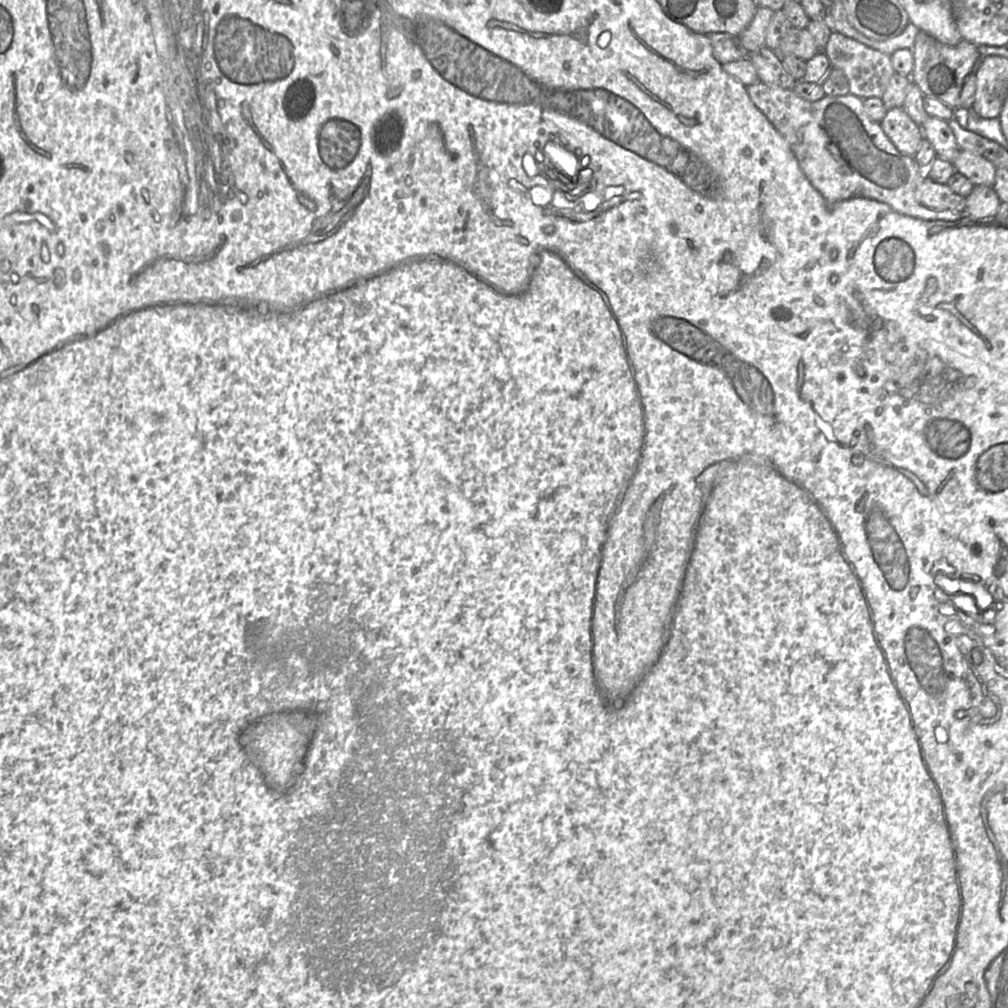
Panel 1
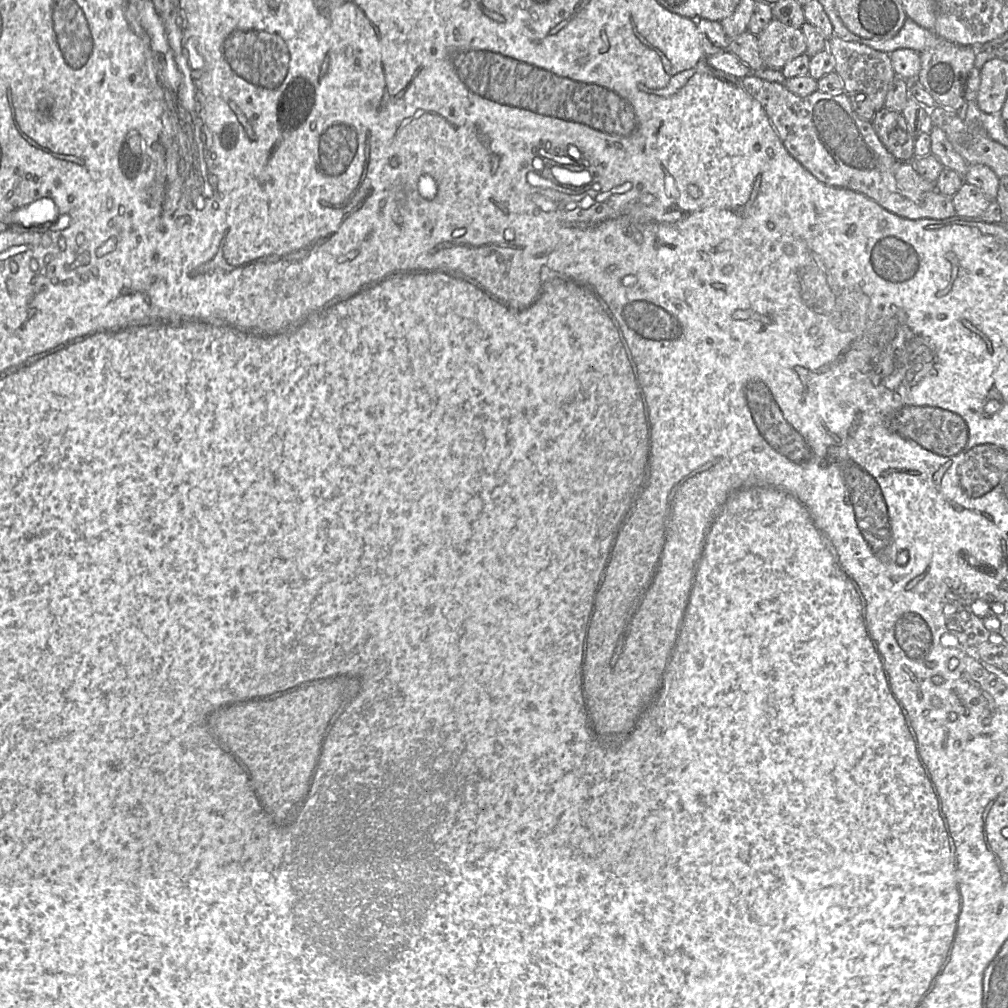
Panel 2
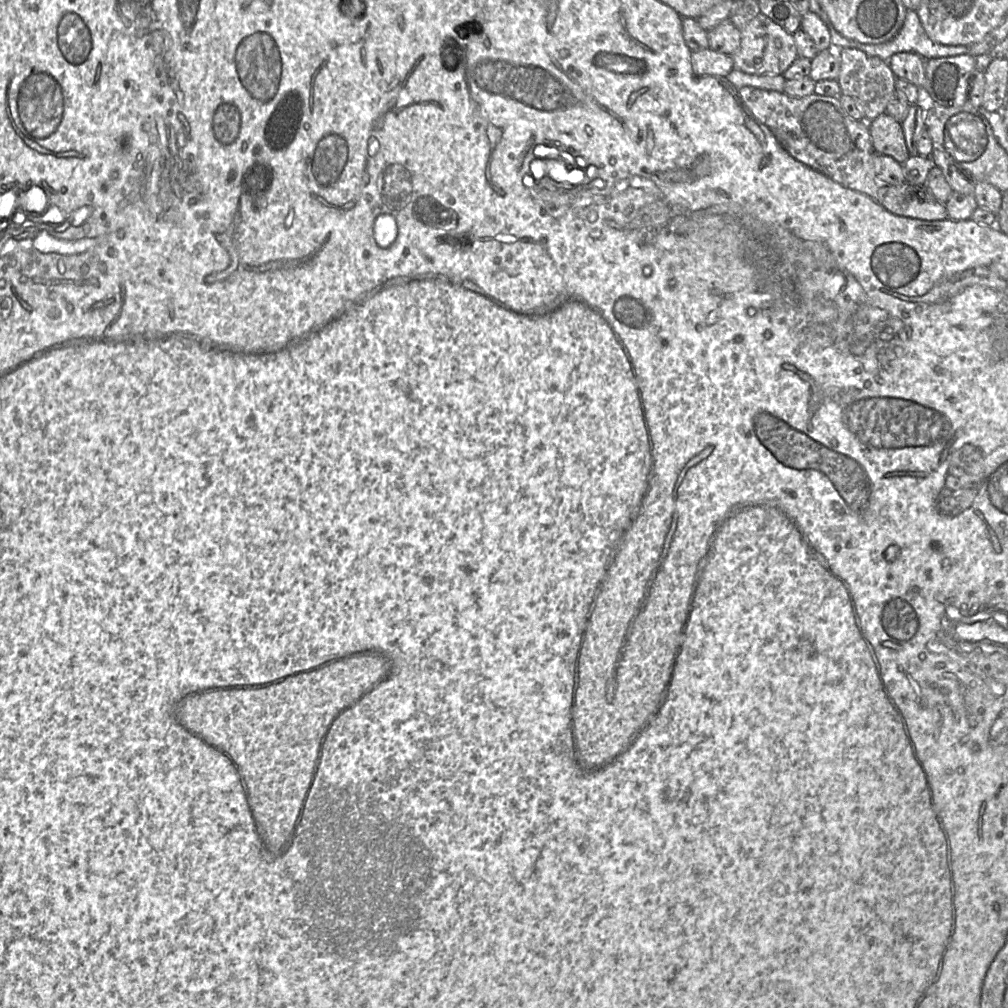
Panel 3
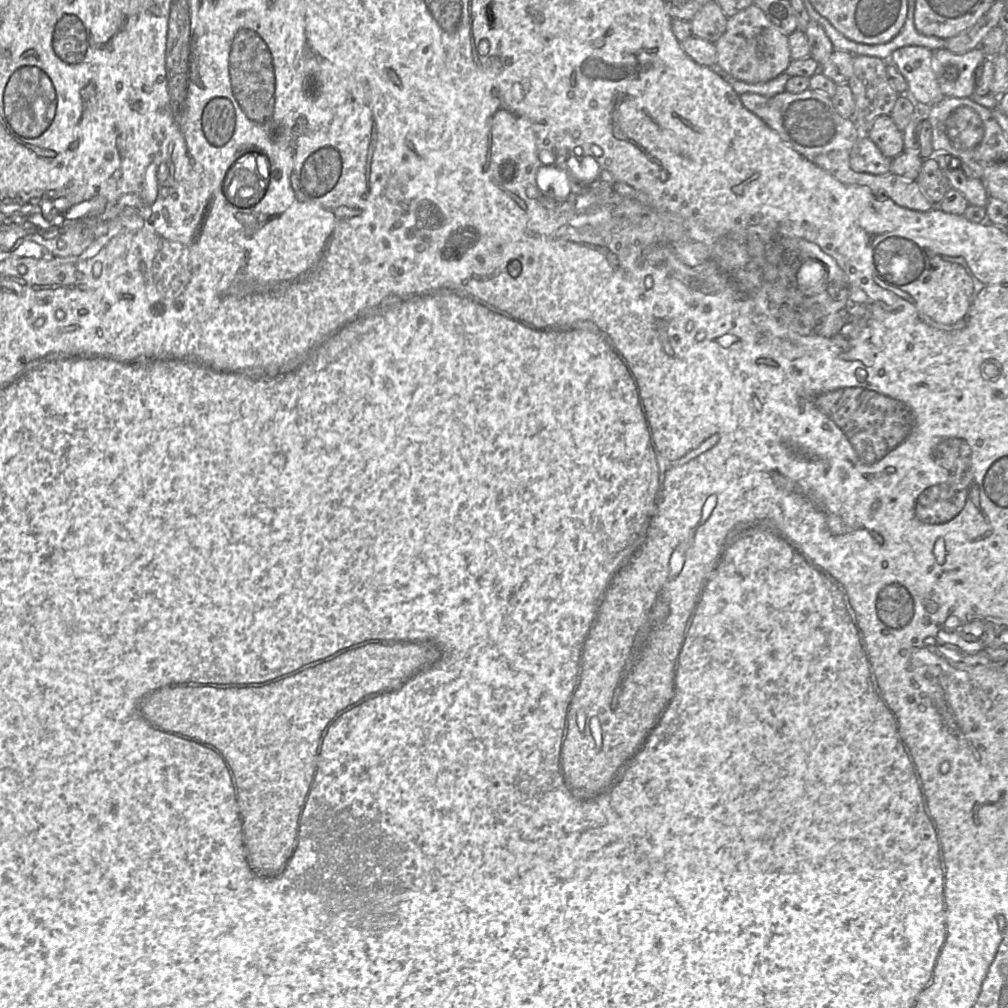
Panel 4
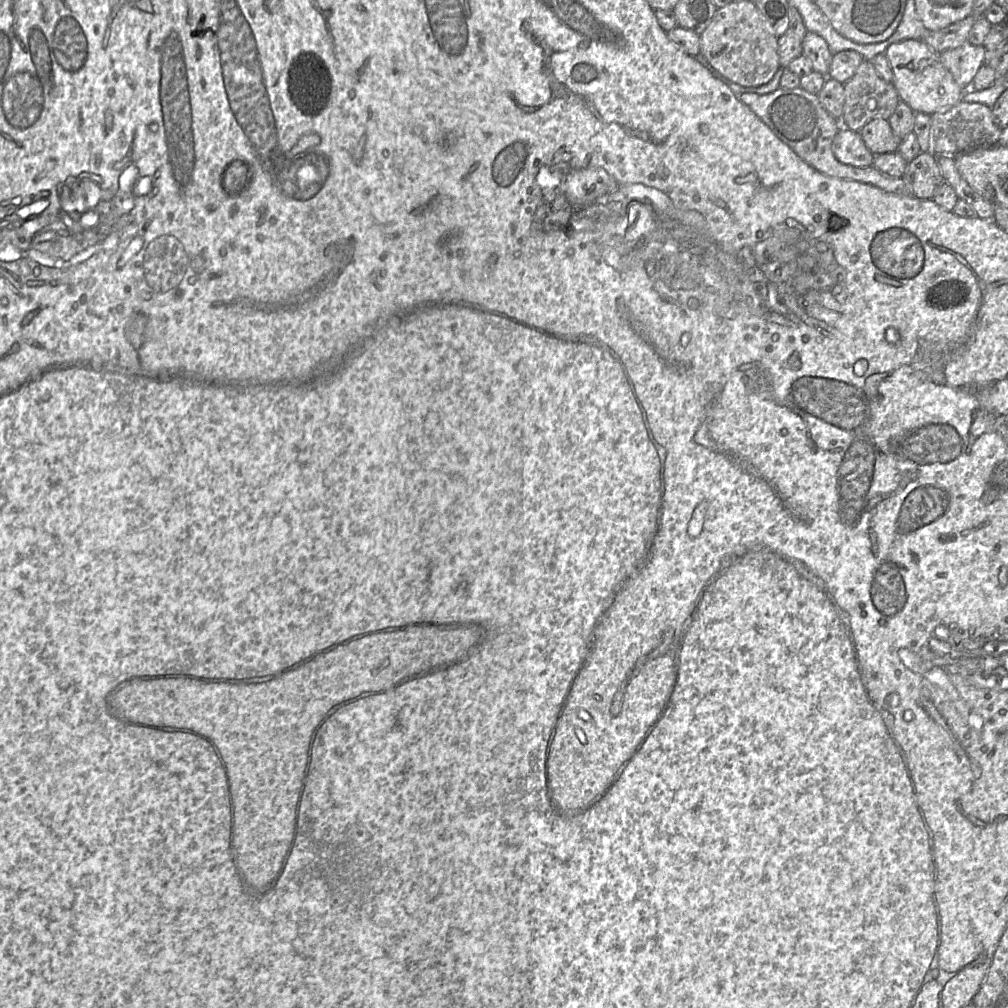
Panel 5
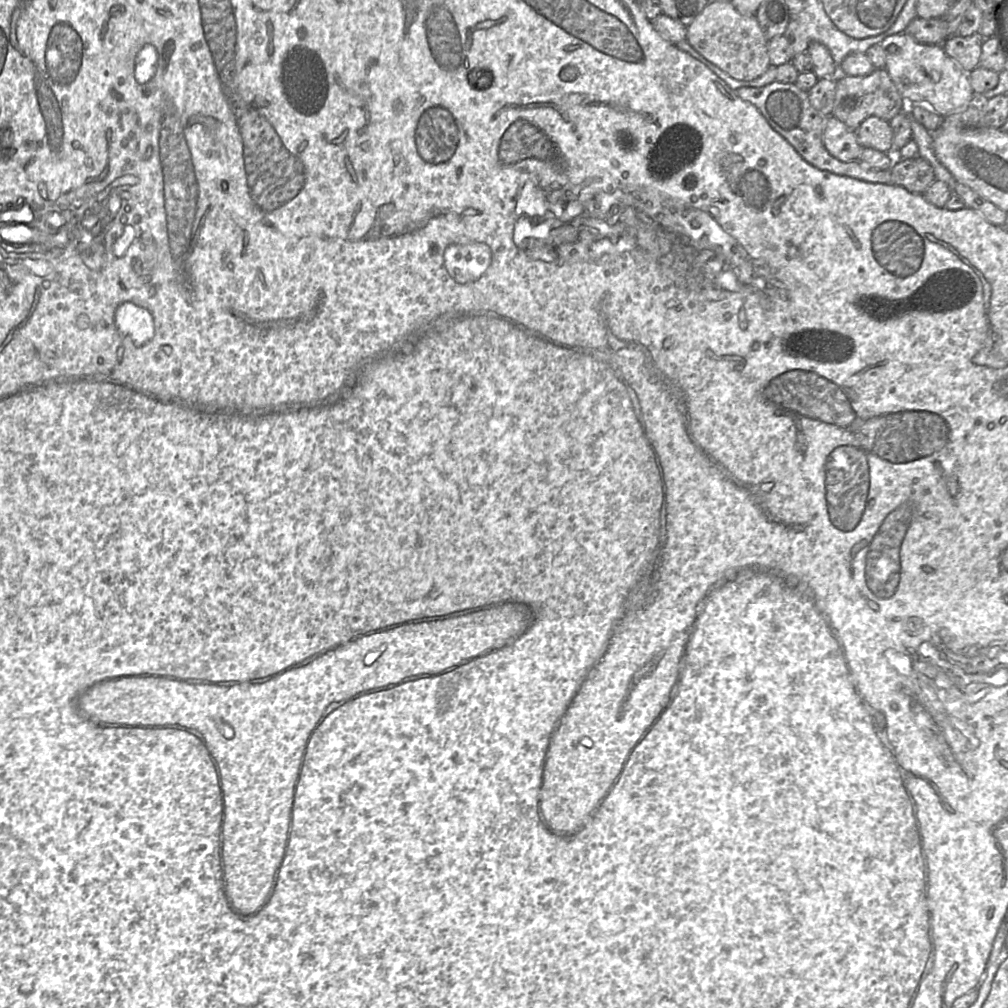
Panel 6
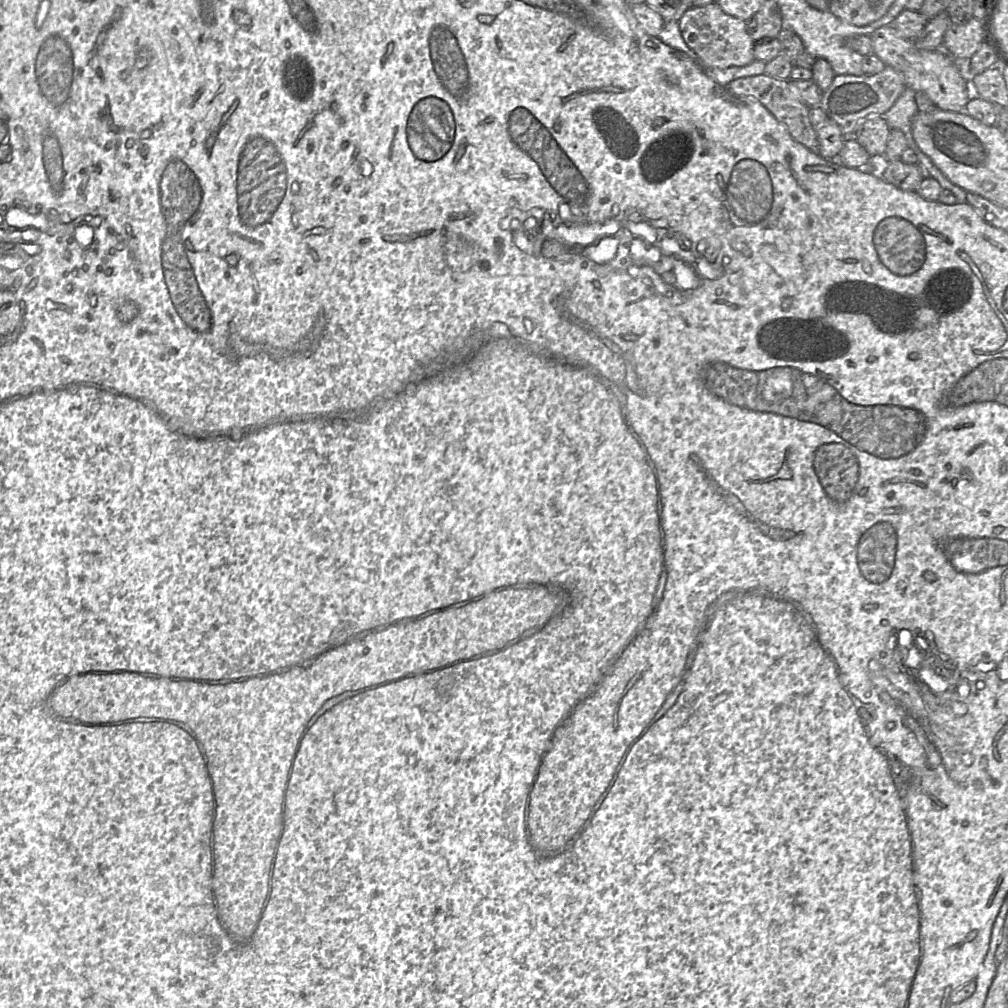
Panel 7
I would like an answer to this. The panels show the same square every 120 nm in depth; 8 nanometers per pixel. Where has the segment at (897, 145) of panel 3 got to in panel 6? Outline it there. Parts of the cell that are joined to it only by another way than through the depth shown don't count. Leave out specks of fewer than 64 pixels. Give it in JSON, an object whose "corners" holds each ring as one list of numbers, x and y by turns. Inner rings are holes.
{"corners":[[877,116,866,118,856,130,858,143,862,147,885,153,893,152,893,132,890,123]]}

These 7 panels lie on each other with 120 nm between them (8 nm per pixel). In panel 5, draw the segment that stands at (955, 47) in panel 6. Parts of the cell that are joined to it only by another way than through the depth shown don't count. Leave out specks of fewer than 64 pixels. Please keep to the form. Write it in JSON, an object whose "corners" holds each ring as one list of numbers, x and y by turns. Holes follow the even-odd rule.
{"corners":[[969,42,940,53,941,62,963,89,971,88,972,80,986,62,986,58,987,51,984,46,975,46]]}

